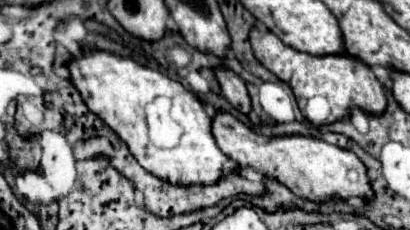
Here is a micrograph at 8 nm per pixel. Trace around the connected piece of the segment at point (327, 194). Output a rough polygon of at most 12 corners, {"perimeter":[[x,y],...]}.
{"perimeter":[[230,113],[218,147],[300,199],[372,199],[368,169],[320,139],[262,137]]}

